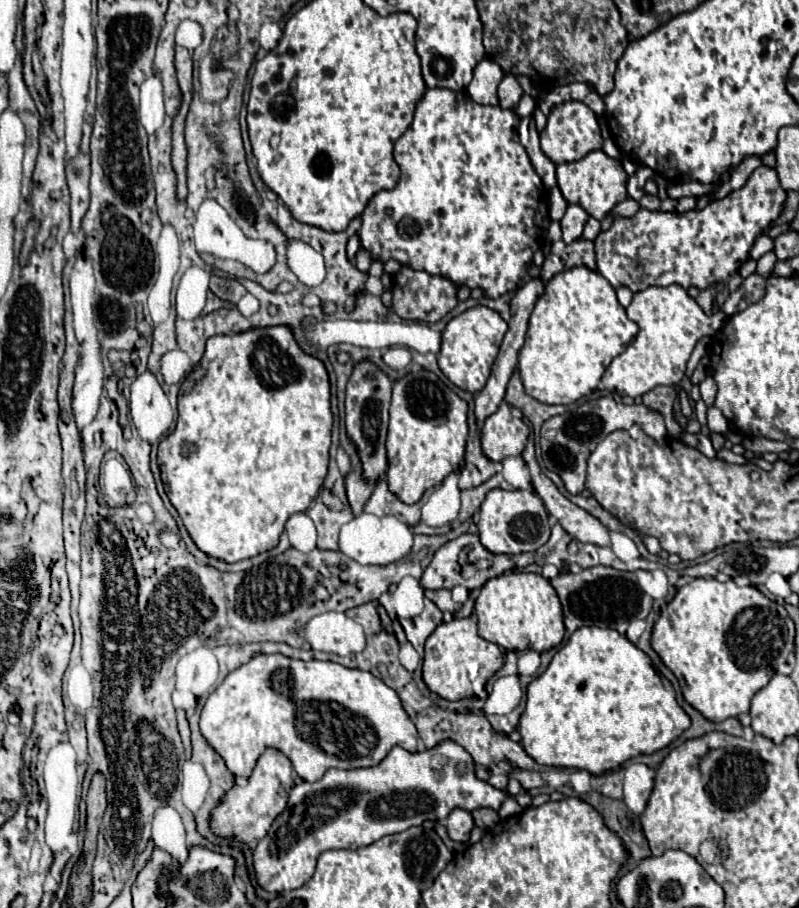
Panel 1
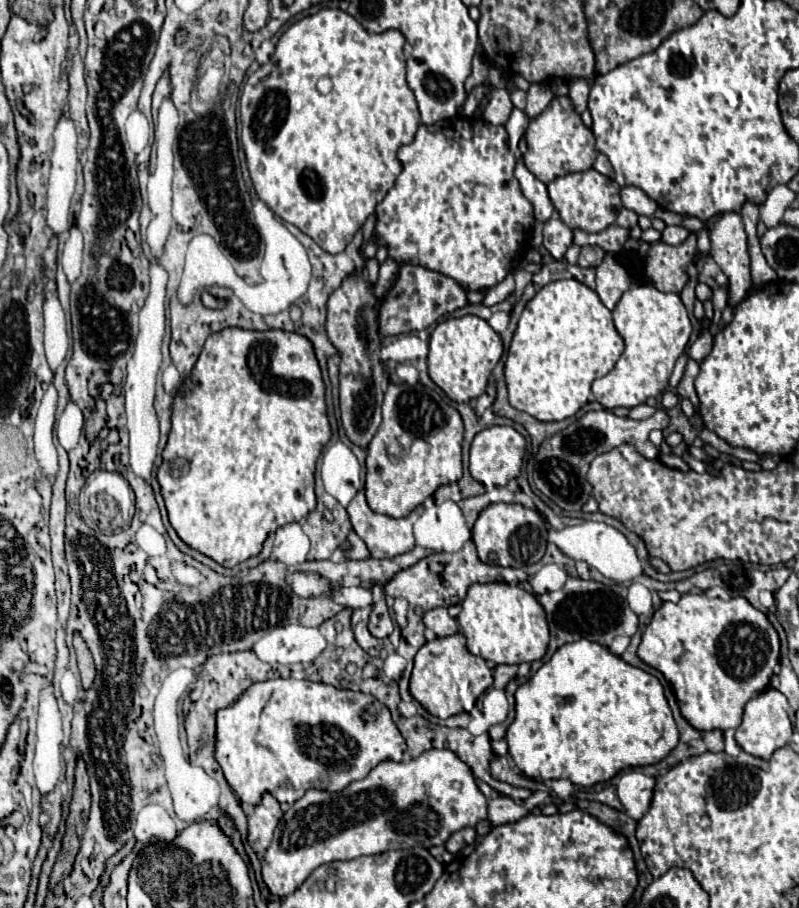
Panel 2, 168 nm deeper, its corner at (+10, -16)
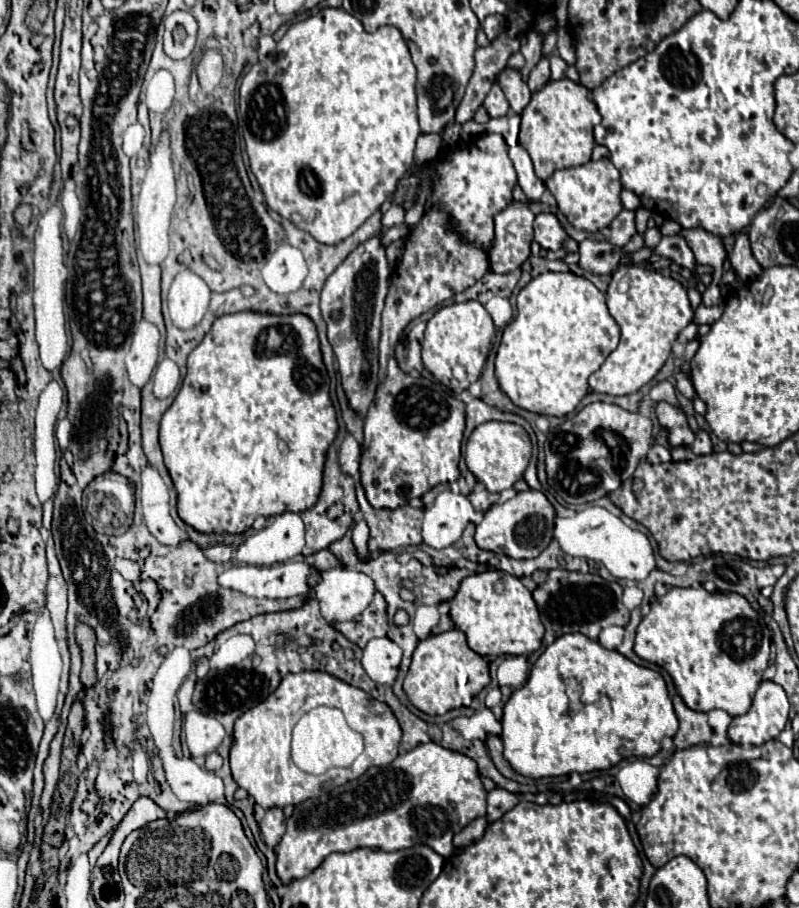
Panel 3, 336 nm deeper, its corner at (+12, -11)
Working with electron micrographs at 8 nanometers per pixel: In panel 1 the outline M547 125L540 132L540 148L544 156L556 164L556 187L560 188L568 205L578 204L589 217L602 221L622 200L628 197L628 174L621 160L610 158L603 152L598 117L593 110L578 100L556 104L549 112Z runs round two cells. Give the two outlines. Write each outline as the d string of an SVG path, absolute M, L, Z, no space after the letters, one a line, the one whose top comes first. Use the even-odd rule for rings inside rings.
M569 100L562 104L556 104L549 112L547 125L540 132L540 148L544 156L553 164L564 164L581 160L589 152L602 149L604 139L601 137L598 117L593 110L578 100Z
M602 149L589 152L581 160L556 165L556 187L560 188L568 205L578 204L589 217L602 221L610 215L614 206L628 197L628 174L621 163L621 160L607 156Z

